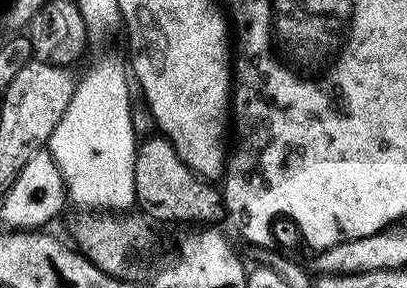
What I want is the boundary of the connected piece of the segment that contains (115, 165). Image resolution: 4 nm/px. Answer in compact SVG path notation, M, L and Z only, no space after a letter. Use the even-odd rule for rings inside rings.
M104 56L96 60L80 76L69 108L65 110L57 128L46 145L52 160L64 177L66 196L69 201L81 204L84 210L128 210L136 204L136 187L134 186L134 162L138 141L131 126L131 108L134 96L128 93L130 72L120 60Z

